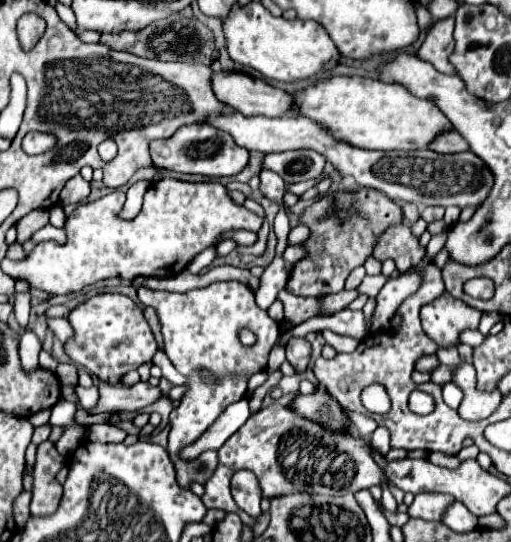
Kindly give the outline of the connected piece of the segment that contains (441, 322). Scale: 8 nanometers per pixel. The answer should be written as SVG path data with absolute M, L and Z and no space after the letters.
M447 293L421 309L423 331L439 347L459 345L459 335L467 329L477 329L479 319L481 313L477 309L467 307L463 301L455 301Z

